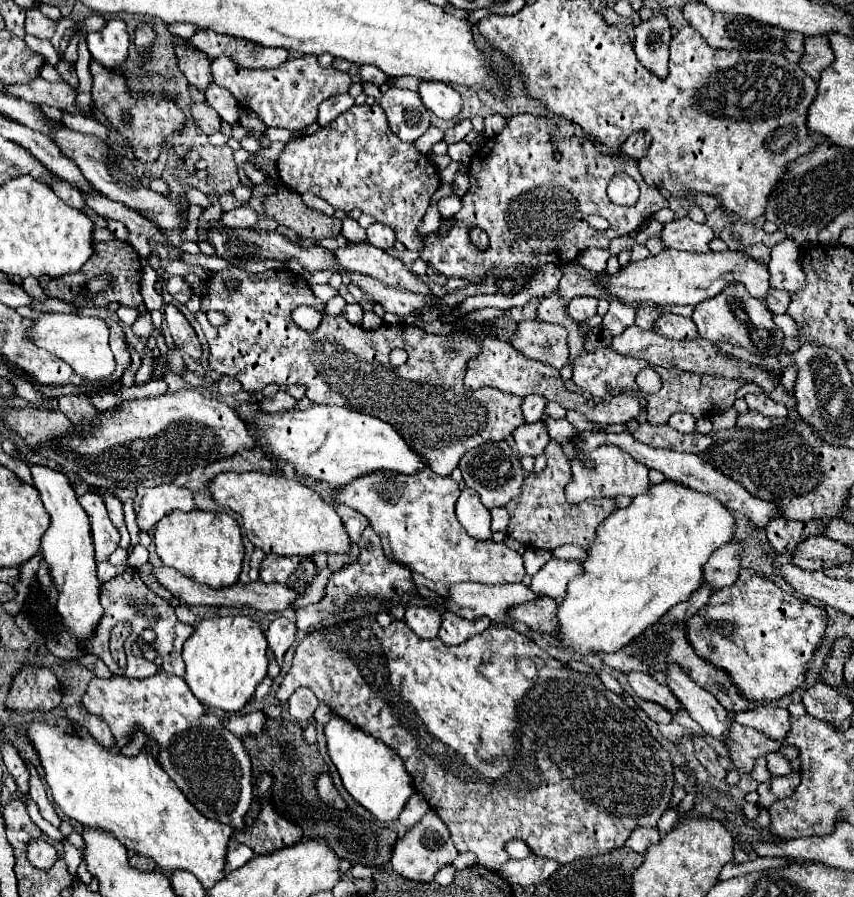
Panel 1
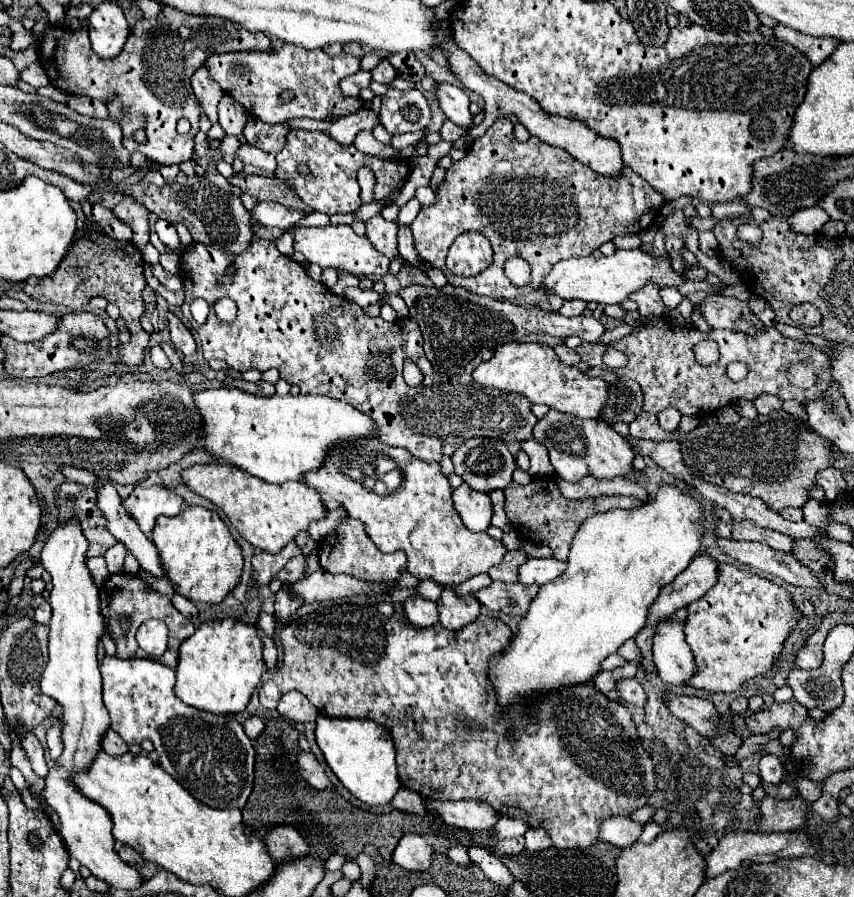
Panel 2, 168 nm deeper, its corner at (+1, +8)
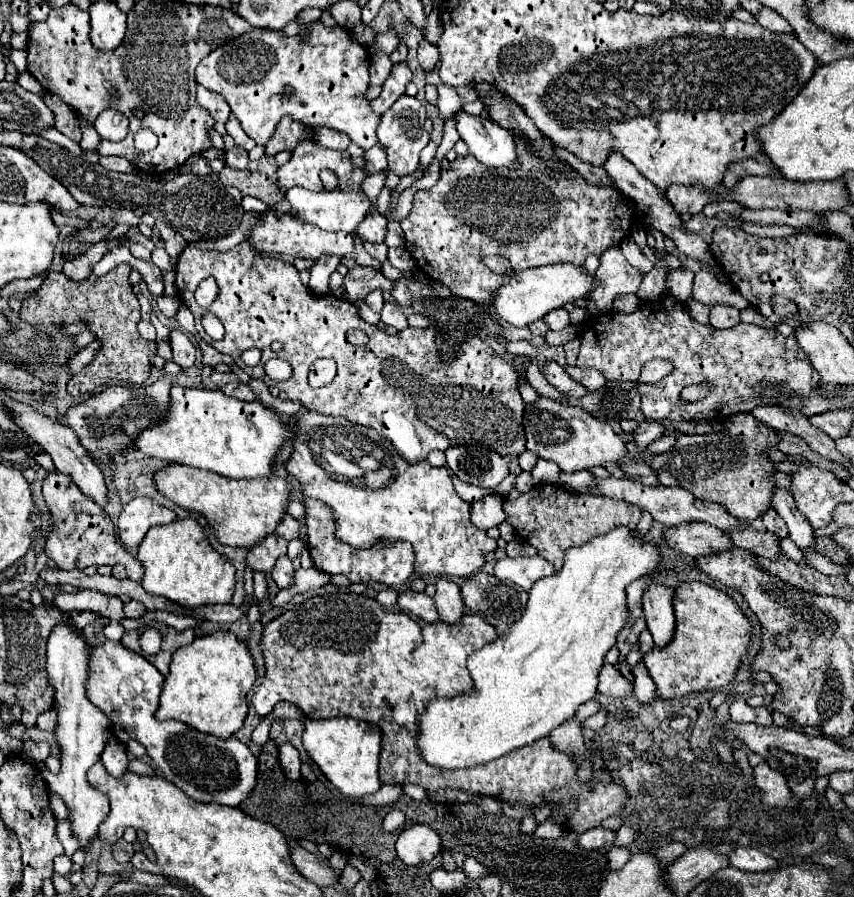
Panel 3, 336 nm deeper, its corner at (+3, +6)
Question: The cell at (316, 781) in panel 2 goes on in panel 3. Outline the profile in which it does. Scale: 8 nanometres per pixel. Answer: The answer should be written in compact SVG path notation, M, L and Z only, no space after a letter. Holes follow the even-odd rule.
M280 743L278 753L280 753L280 765L282 765L284 775L290 781L298 781L300 779L300 765L302 765L298 751L290 743Z

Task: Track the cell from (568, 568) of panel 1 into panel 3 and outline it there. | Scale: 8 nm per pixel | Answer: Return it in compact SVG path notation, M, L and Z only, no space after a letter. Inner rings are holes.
M538 555L536 557L516 557L516 559L504 557L496 561L494 565L494 575L498 579L508 579L520 585L524 591L530 591L534 581L548 577L552 573L554 573L554 565Z

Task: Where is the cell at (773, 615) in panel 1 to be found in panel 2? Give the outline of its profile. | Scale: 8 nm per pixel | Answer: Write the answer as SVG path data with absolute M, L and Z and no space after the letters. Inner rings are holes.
M720 563L718 569L720 573L718 573L716 585L704 597L700 597L698 601L686 607L688 617L684 621L684 633L686 633L686 643L692 647L694 661L696 661L696 675L688 681L688 685L696 689L706 689L706 691L734 693L746 681L754 677L764 677L776 667L784 641L798 625L802 613L794 605L790 593L780 585L776 585L774 581L758 577L730 563Z

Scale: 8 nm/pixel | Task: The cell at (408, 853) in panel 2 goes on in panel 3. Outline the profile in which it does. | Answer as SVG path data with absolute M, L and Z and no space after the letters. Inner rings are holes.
M412 825L404 829L396 841L396 853L406 865L420 865L430 861L442 849L438 833L426 825Z

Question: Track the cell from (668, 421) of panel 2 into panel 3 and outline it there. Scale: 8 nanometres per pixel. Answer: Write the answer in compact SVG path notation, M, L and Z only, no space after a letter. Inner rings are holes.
M644 421L638 425L638 429L632 433L634 435L634 445L638 449L646 449L654 439L658 439L664 431L664 425L656 423L656 421Z

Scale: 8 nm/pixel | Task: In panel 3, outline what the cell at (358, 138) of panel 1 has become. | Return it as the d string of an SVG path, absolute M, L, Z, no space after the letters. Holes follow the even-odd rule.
M304 141L300 143L294 153L292 153L292 159L282 165L278 169L278 185L284 187L284 189L290 189L290 187L304 187L304 189L310 189L310 191L324 191L322 187L322 181L318 177L318 171L320 169L330 169L338 175L338 181L340 181L340 191L362 191L360 189L360 183L364 181L364 177L368 175L366 171L360 171L358 167L354 167L350 163L350 157L348 155L342 155L338 151L332 151L332 149L326 149L314 141Z

